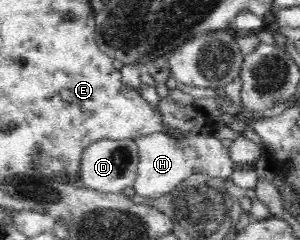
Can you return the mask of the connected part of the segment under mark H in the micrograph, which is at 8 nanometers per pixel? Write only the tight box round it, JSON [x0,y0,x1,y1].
[133,97,234,200]

